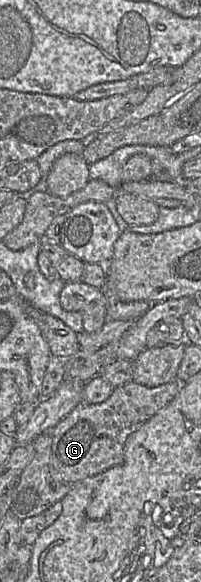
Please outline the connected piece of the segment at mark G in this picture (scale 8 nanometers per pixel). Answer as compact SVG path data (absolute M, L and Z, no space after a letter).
M177 379L156 387L147 387L131 380L115 387L104 402L79 403L50 431L51 477L57 482L75 484L121 464L127 438L167 405L178 394L181 385Z

